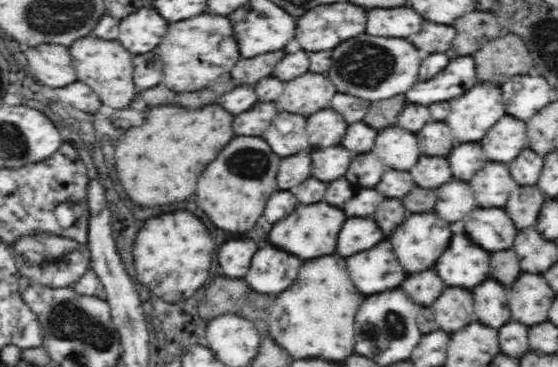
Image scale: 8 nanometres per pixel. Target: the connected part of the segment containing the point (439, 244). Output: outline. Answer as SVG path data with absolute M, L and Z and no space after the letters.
M412 214L392 232L390 244L394 246L394 252L396 252L396 258L398 258L400 266L408 274L414 274L414 272L432 268L436 264L438 256L448 248L450 238L452 238L450 224L444 222L442 218L438 218L436 214Z

